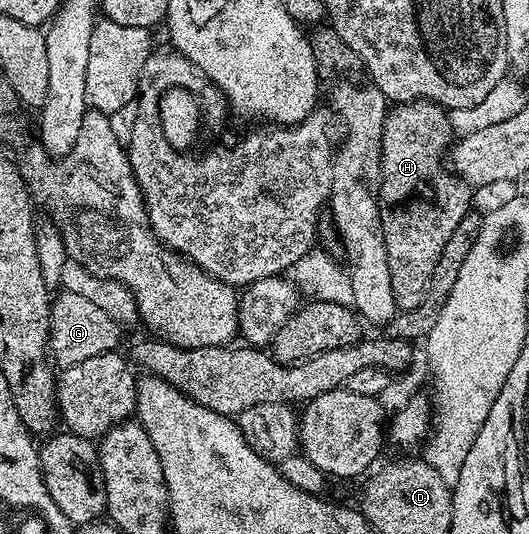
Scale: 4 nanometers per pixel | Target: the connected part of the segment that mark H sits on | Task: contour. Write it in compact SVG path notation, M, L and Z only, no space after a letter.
M415 100L413 104L394 104L386 113L382 130L380 183L376 191L379 198L378 218L382 226L384 246L388 250L388 274L392 274L392 294L400 312L416 310L416 306L420 306L432 278L432 269L436 267L448 238L452 238L456 226L460 226L460 222L472 210L471 185L444 167L444 157L452 144L452 129L447 113L447 109L428 100Z

